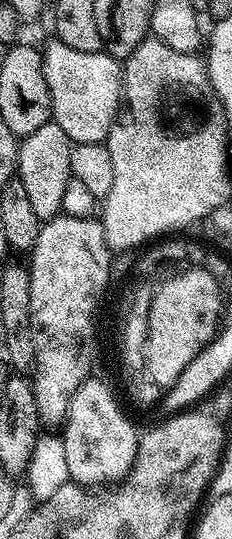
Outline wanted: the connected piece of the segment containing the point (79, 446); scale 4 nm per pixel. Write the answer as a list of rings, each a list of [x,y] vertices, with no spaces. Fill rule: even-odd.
[[[96,381],[85,385],[74,397],[72,413],[65,413],[65,433],[60,434],[63,451],[67,454],[67,471],[72,480],[89,485],[109,479],[120,479],[129,472],[139,444],[139,429],[136,424],[121,420],[113,391],[101,388]]]

